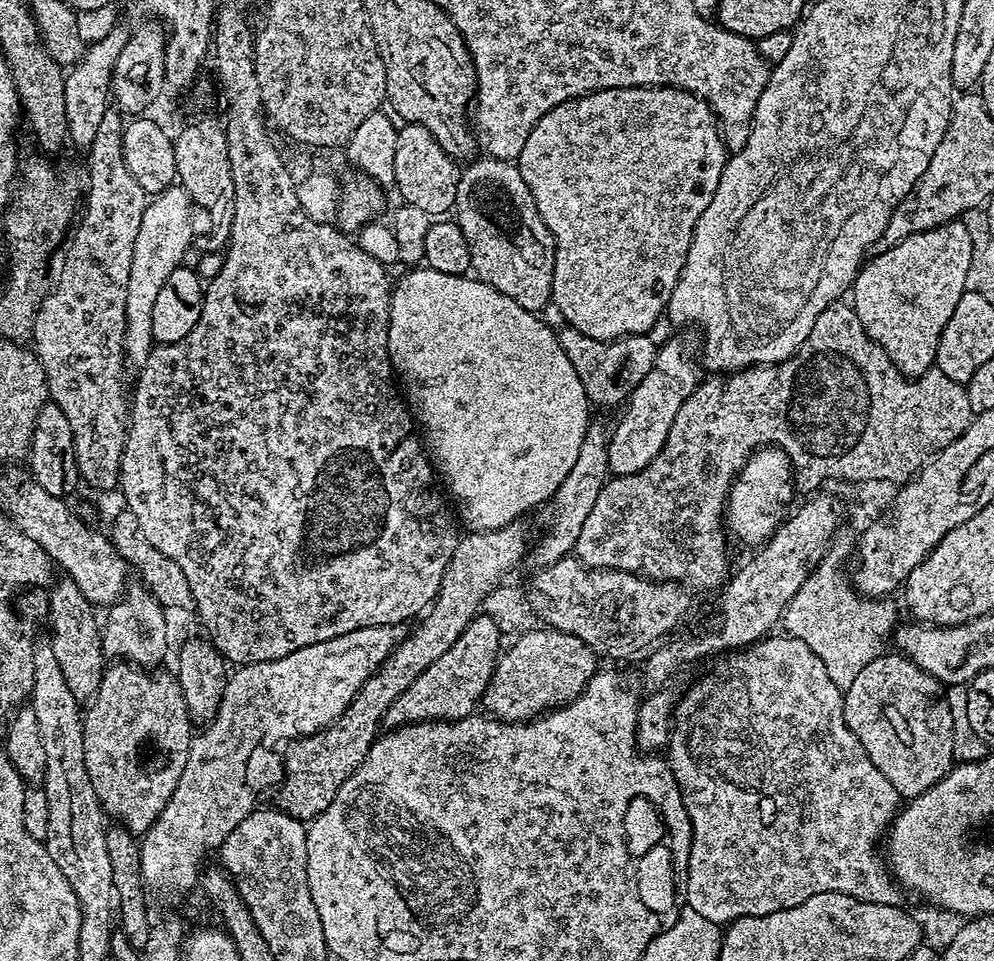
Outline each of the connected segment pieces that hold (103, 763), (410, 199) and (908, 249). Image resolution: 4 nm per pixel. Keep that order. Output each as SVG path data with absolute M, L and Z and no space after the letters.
M126 662L105 667L100 688L82 719L86 774L90 774L90 786L94 786L94 794L98 794L101 808L111 819L112 816L116 819L113 821L117 825L133 834L143 834L160 817L162 810L166 810L166 802L170 802L174 786L178 786L178 778L182 778L182 770L186 770L186 758L194 739L194 725L188 716L186 698L179 680L171 675L147 676L136 668L139 667Z
M404 124L398 131L398 146L394 146L394 188L400 191L401 201L418 206L427 216L444 218L456 207L462 183L462 168L426 130L426 126Z
M953 222L908 236L885 249L861 267L852 282L850 303L866 334L886 350L902 375L924 376L933 371L946 324L962 294L969 291L967 276L973 273L974 257L972 234L963 222Z

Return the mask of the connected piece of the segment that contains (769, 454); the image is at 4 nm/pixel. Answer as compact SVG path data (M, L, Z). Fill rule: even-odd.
M771 446L758 452L745 465L744 471L729 493L726 524L731 535L736 535L744 544L767 544L789 515L788 503L792 500L792 492L794 493L794 473L787 454Z

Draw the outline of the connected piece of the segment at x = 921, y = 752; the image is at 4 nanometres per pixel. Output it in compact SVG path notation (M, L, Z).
M885 654L879 656L874 662L867 664L862 670L862 674L858 674L858 678L854 678L854 682L844 692L844 713L846 714L846 722L850 726L850 730L854 730L858 742L862 742L866 754L870 754L870 762L874 762L874 766L878 766L878 770L882 770L882 774L886 774L890 786L894 786L894 790L898 790L901 797L915 798L923 795L924 792L931 791L938 781L947 776L954 767L954 718L952 717L952 706L949 697L944 697L943 691L945 692L945 689L940 681L935 680L930 674L926 674L912 660L908 660L905 656L899 654Z

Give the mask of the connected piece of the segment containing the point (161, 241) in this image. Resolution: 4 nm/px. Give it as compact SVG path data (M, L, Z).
M173 186L153 197L142 214L142 226L138 226L138 238L134 238L134 259L130 261L130 282L126 286L126 334L124 355L127 363L139 370L152 353L152 323L154 322L154 301L158 290L166 286L166 278L185 263L184 255L192 244L192 216L199 215L199 208L183 188Z

